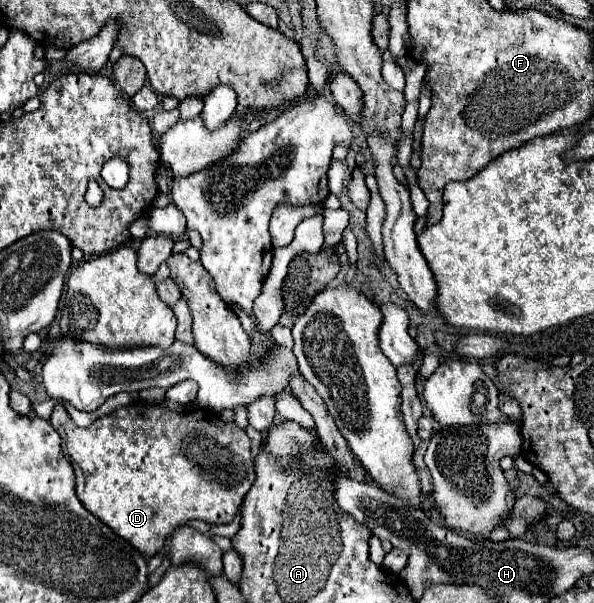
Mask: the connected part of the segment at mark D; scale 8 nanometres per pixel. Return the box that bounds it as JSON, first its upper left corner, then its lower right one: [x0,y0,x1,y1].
[50,401,254,559]

